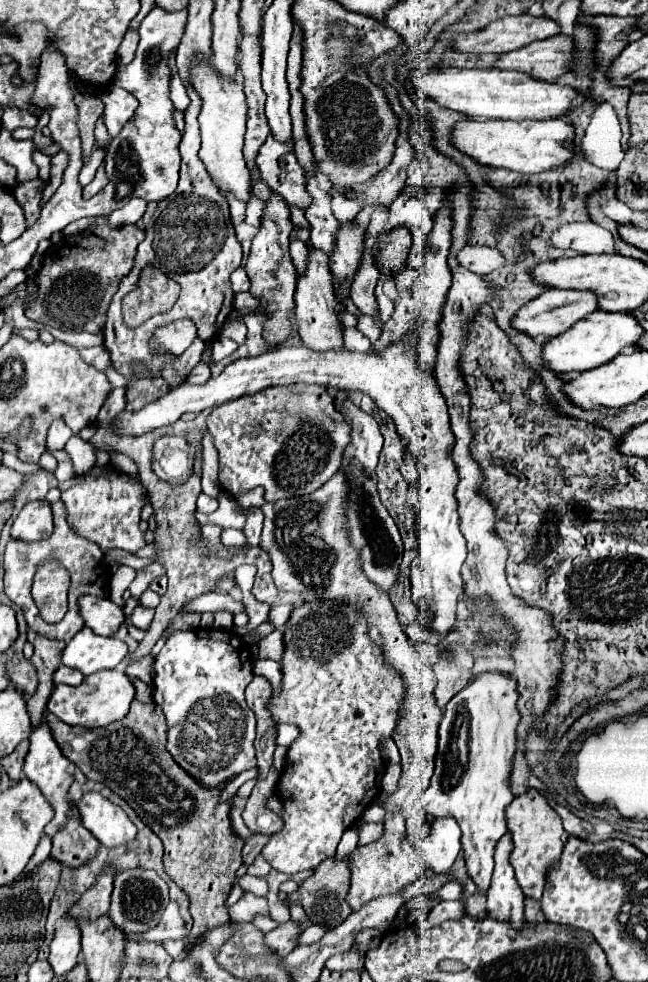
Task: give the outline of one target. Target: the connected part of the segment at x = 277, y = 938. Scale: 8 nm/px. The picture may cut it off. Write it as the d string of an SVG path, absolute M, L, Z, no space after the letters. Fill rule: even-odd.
M289 920L281 926L277 926L275 930L271 930L269 934L265 934L265 942L271 950L277 950L279 956L287 956L295 946L297 946L297 938L303 932L303 924Z

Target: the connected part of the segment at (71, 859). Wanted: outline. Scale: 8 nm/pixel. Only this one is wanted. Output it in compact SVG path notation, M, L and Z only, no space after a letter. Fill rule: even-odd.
M71 802L71 814L67 818L67 824L59 830L59 834L53 836L51 858L59 860L61 864L67 864L71 868L77 868L93 858L93 854L97 852L97 846L99 846L99 842L81 824L79 810L77 810L75 802Z

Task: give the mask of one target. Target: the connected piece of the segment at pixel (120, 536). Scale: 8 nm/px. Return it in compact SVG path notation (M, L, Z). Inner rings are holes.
M113 472L111 478L95 478L83 480L77 486L65 490L61 500L67 506L69 522L77 534L97 542L101 550L107 548L123 548L129 552L137 552L146 545L144 532L139 530L139 512L143 506L143 496L147 490L141 484L135 484L133 478Z

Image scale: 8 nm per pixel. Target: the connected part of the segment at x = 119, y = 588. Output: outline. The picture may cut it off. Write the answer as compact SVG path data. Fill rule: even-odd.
M122 565L119 569L111 576L111 588L110 599L120 606L125 606L123 600L123 593L128 589L129 584L133 581L136 576L136 570L127 565Z

